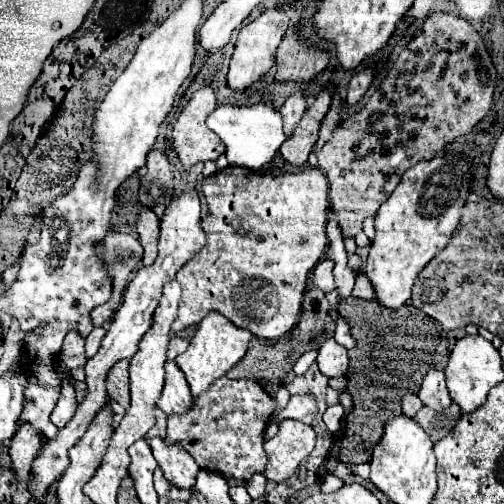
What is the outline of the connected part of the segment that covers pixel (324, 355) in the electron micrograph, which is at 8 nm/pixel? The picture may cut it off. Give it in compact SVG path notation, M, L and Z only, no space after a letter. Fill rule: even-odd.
M328 338L318 352L318 368L322 374L326 374L328 378L334 376L344 376L346 368L348 368L348 350L344 346L340 346L334 338Z

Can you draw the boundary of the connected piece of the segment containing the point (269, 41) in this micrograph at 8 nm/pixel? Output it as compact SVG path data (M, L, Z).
M266 10L256 20L246 24L236 40L234 54L230 58L230 72L228 72L228 86L234 90L244 90L250 84L258 82L276 62L276 50L280 46L280 40L290 24L290 18L282 10Z

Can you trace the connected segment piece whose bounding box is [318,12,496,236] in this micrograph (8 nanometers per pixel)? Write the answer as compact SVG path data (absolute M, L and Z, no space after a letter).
M434 12L416 28L414 38L398 54L398 60L380 82L370 102L360 112L336 126L332 140L328 140L326 146L318 152L318 166L328 178L330 204L338 214L338 224L344 236L354 236L362 230L362 220L376 214L380 204L390 196L390 192L400 182L400 176L410 166L432 158L452 140L468 134L474 124L488 114L492 106L494 80L496 68L492 58L484 46L482 36L472 28L470 22L446 12Z

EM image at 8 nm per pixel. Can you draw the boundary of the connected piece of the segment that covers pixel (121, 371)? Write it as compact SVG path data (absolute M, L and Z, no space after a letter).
M120 360L116 362L116 366L112 366L112 370L108 372L106 378L106 388L108 388L108 396L112 400L116 400L120 406L128 408L130 404L130 382L128 382L128 360Z

